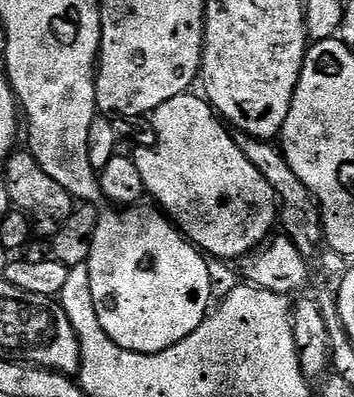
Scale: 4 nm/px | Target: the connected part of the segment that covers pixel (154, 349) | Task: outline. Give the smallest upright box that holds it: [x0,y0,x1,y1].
[85,209,214,353]

